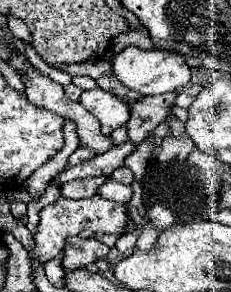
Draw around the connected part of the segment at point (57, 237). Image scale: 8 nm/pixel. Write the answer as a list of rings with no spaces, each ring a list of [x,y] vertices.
[[[92,196],[92,198],[84,198],[84,200],[62,198],[62,200],[48,204],[40,210],[38,234],[34,236],[36,256],[42,262],[48,262],[64,248],[66,238],[76,236],[84,228],[90,228],[94,234],[124,234],[126,224],[128,224],[128,204],[120,206],[120,202],[112,202],[102,196]]]

